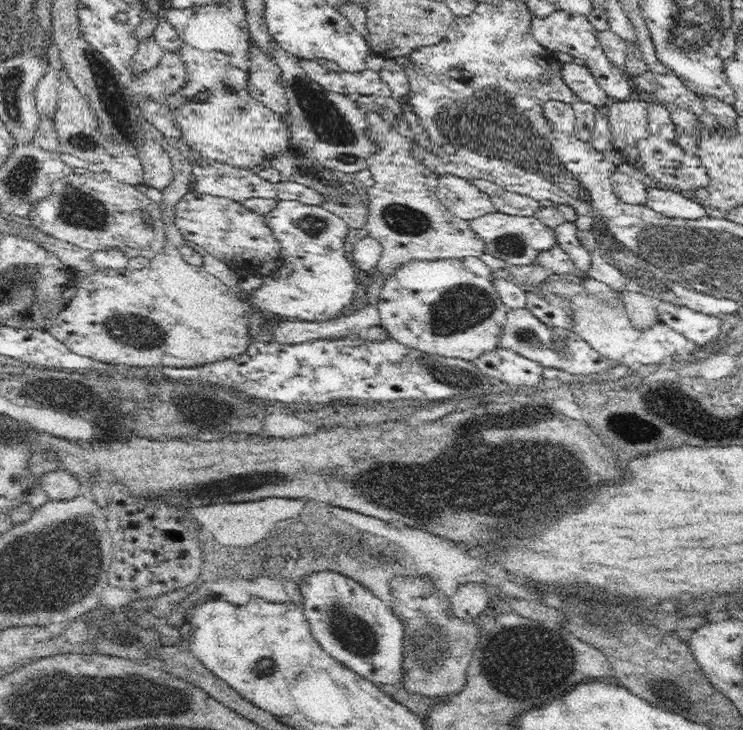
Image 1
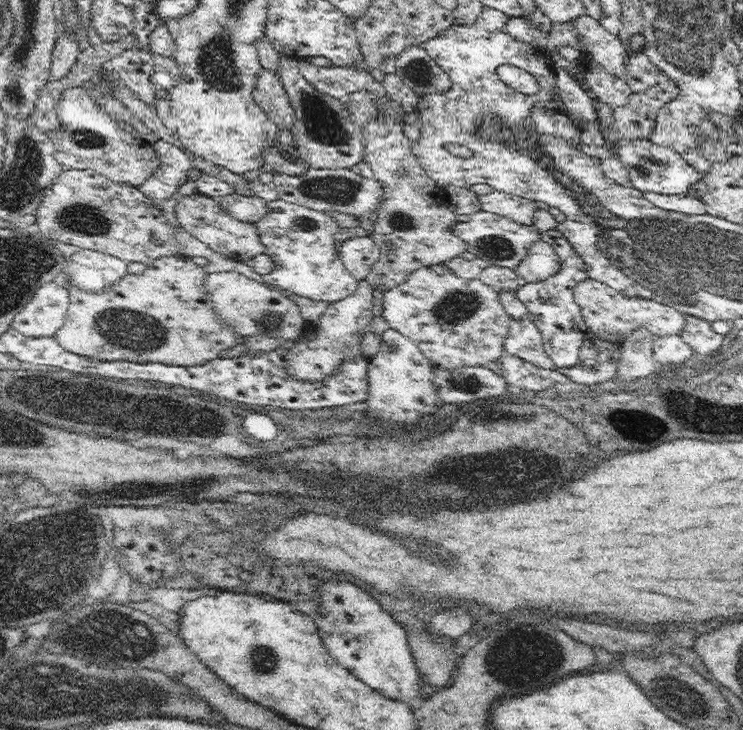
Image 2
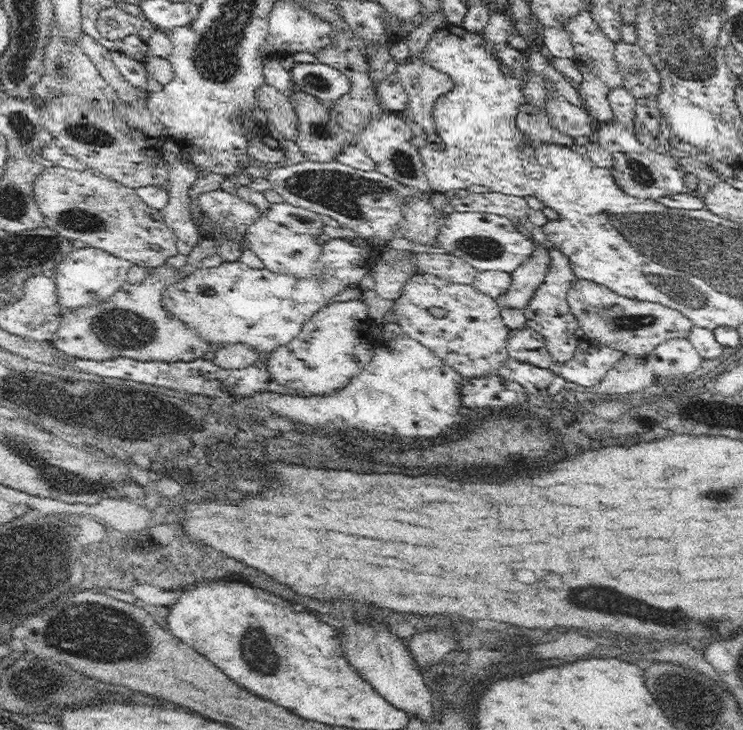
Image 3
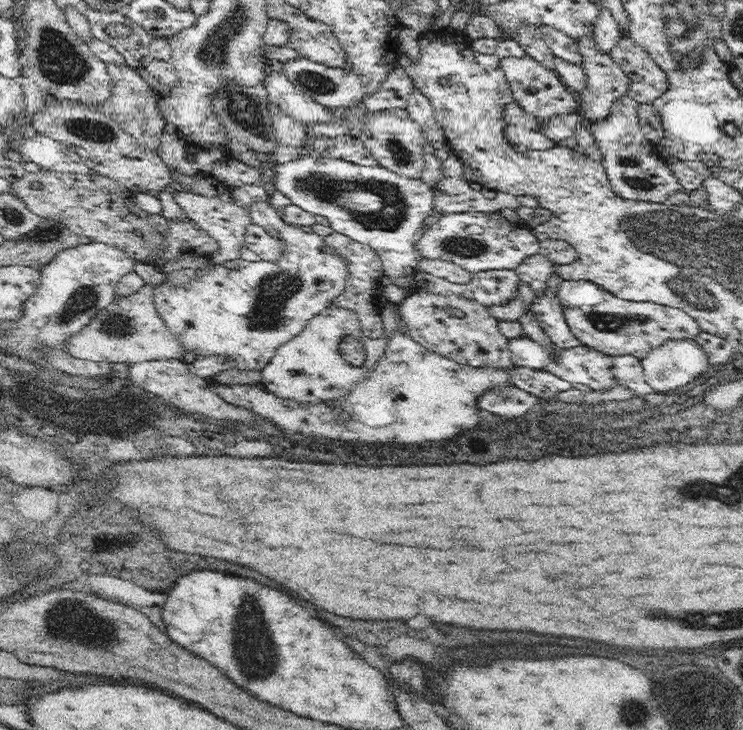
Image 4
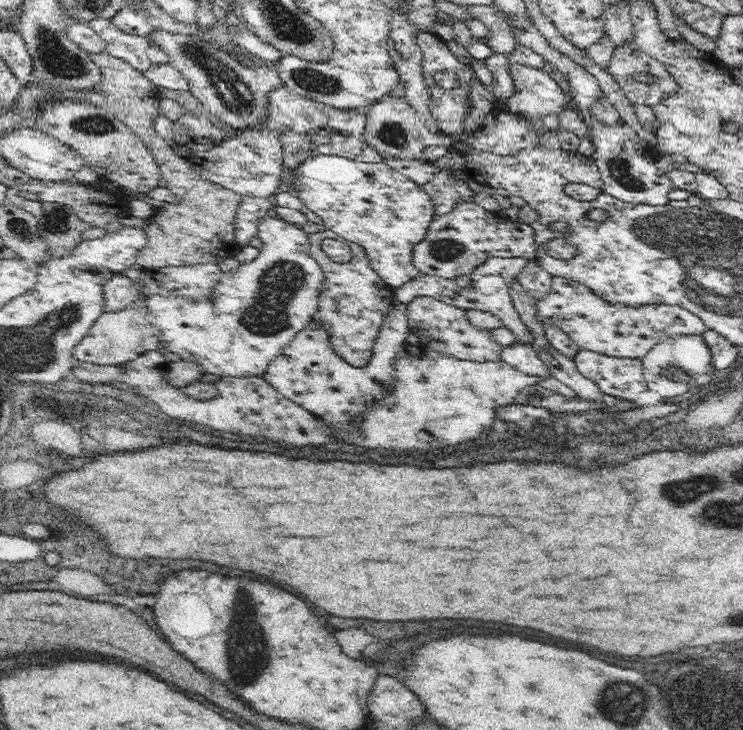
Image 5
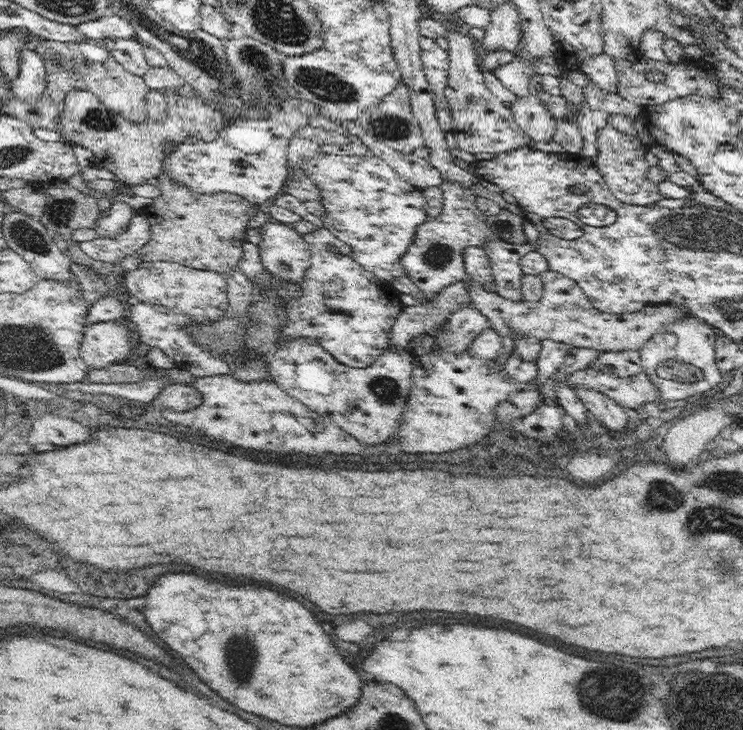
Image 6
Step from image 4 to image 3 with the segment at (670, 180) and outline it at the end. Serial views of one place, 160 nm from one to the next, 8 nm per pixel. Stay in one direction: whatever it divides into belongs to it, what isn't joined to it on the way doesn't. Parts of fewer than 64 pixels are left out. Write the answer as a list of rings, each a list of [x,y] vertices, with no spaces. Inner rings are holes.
[[[612,88],[608,92],[608,101],[614,110],[617,120],[612,124],[596,128],[594,140],[603,146],[608,153],[614,157],[615,165],[611,170],[616,182],[632,196],[638,198],[652,199],[656,201],[662,196],[672,196],[678,193],[687,193],[689,188],[686,185],[686,168],[680,164],[678,157],[669,155],[668,152],[660,149],[660,154],[652,158],[649,154],[650,148],[636,139],[636,128],[634,126],[636,98],[626,88]]]

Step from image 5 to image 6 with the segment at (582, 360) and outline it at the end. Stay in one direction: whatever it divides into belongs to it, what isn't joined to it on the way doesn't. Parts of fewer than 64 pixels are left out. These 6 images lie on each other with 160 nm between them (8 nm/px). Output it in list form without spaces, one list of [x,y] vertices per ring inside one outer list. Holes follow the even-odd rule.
[[[638,351],[599,353],[586,369],[594,373],[610,373],[620,380],[628,380],[643,372]]]

